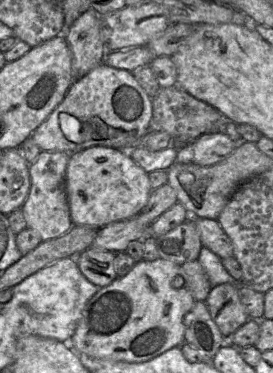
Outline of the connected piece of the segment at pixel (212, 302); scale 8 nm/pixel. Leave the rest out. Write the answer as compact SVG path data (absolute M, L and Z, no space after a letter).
M223 283L213 286L205 300L210 315L224 337L230 338L232 334L246 323L250 318L238 294L238 284Z

